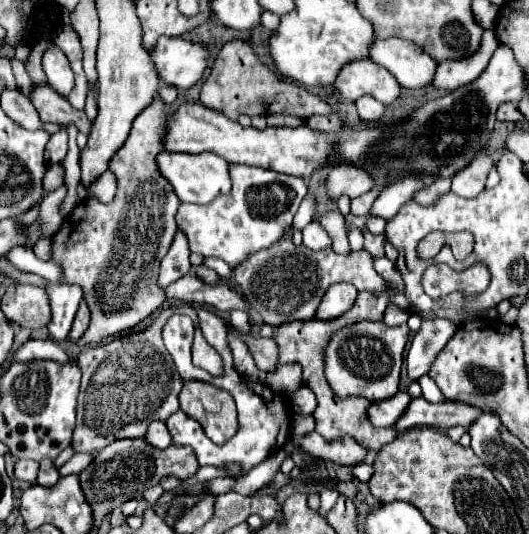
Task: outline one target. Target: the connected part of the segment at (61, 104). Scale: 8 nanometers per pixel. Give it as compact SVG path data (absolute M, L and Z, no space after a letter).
M45 82L41 86L33 84L33 94L29 98L37 108L41 122L57 122L61 126L67 126L67 122L75 122L79 132L89 134L89 128L93 126L93 122L87 118L87 114L71 108L67 98L61 98L61 94L49 88L49 84Z

